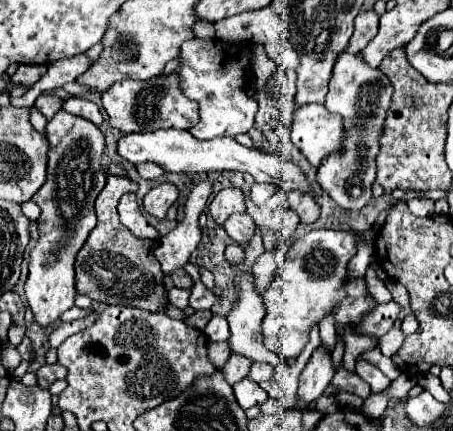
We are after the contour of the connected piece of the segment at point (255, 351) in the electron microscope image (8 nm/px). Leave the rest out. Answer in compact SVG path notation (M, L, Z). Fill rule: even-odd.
M240 272L236 278L234 278L234 284L238 288L238 298L228 314L228 324L230 324L230 348L232 348L232 354L242 354L246 358L250 358L252 361L265 362L275 367L276 364L280 364L280 358L278 354L266 350L264 342L262 342L262 318L266 314L264 310L264 302L262 302L262 296L258 294L256 290L256 284L254 284L254 274L252 272Z

